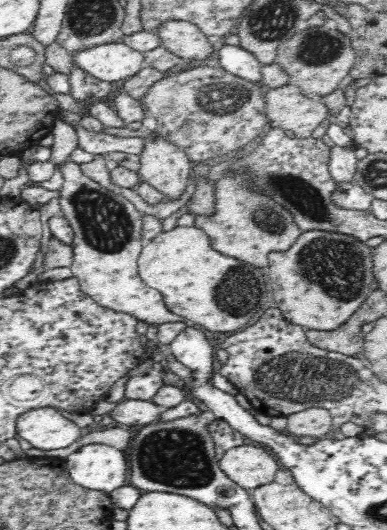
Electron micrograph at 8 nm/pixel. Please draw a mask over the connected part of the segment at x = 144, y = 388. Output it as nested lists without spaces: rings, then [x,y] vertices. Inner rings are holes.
[[[144,358],[134,369],[133,376],[125,385],[124,397],[128,400],[148,401],[154,397],[154,394],[164,385],[162,382],[162,371],[154,369],[151,359]]]

